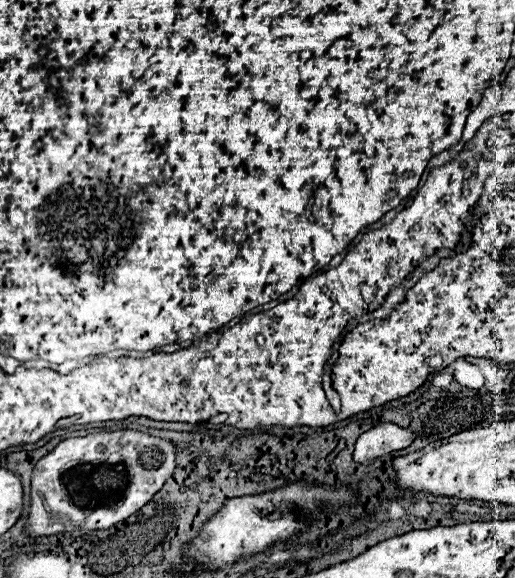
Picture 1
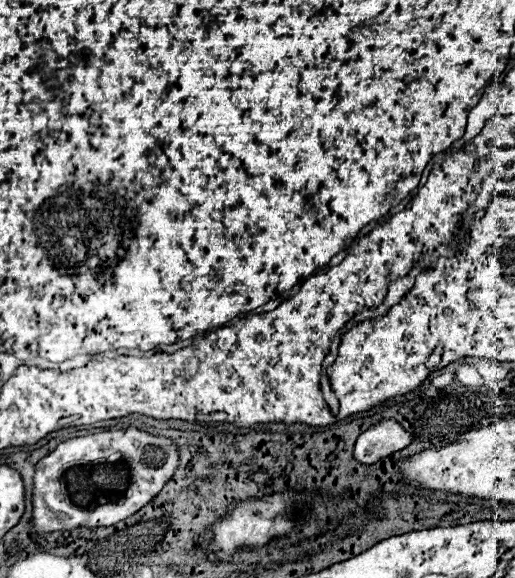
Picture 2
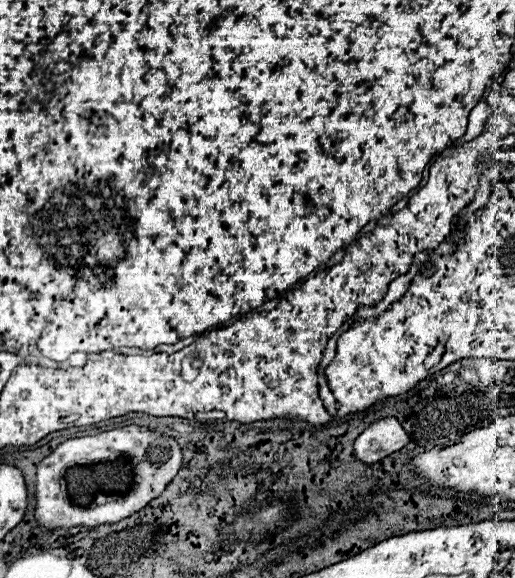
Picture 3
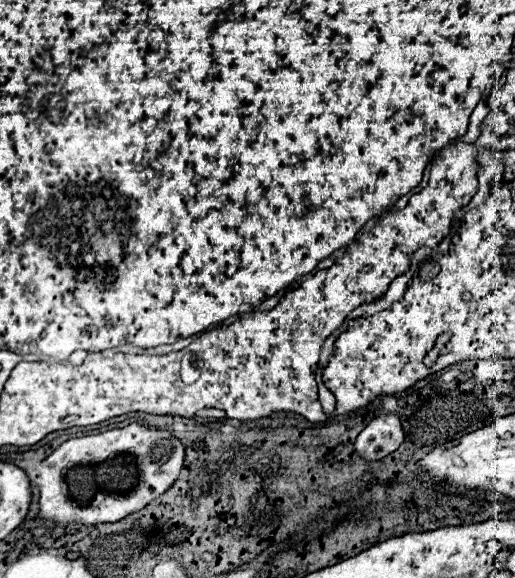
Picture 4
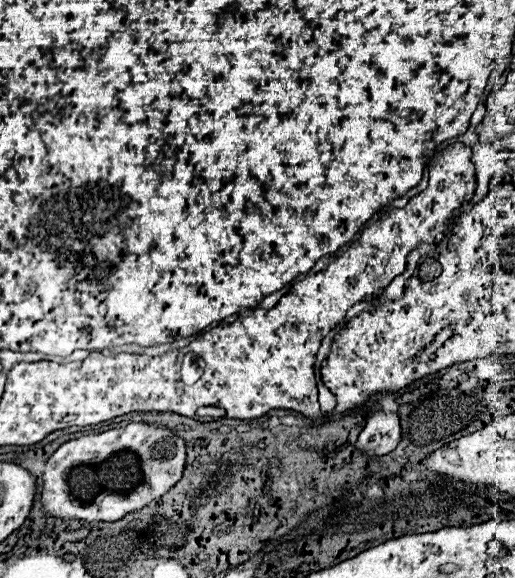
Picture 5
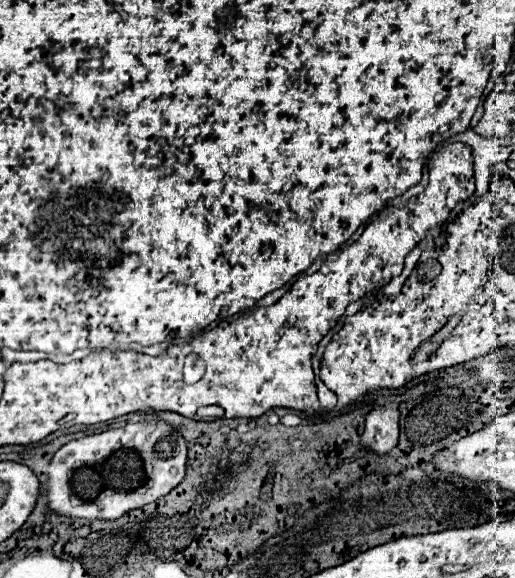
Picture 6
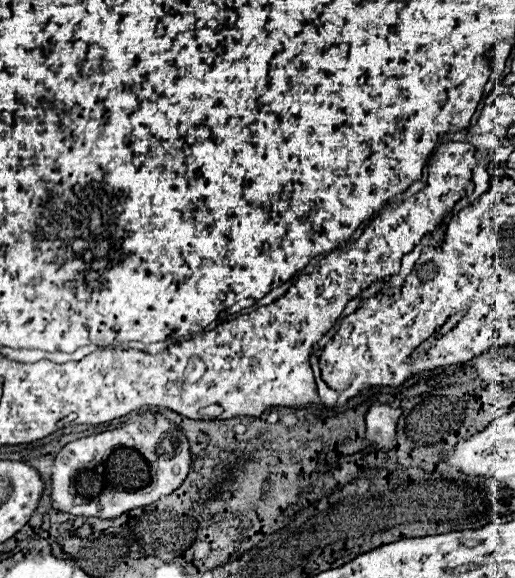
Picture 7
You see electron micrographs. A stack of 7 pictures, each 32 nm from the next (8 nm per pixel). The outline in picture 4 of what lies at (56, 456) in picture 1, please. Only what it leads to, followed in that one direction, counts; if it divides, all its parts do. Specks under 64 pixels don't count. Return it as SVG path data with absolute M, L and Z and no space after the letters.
M130 424L126 428L116 428L102 434L66 440L42 462L40 474L36 478L36 486L40 492L38 518L52 524L78 522L84 526L118 522L128 514L142 510L158 496L162 496L170 488L170 484L178 478L182 464L184 464L184 446L180 444L178 438L174 438L168 432L150 430L140 424Z

